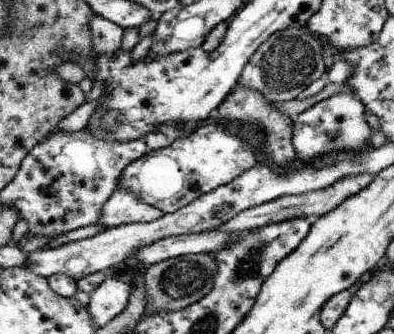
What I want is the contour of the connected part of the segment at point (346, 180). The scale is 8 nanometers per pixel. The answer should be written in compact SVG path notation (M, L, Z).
M361 173L361 175L347 175L335 183L331 183L329 187L323 187L317 191L309 191L307 193L295 194L295 195L285 195L263 203L263 205L251 207L241 211L229 219L227 223L223 223L221 227L217 227L217 231L223 231L223 233L237 233L237 231L245 232L249 229L256 229L260 227L265 227L266 225L273 225L273 223L281 223L282 221L289 221L290 219L316 219L329 213L334 207L341 205L345 199L353 197L356 193L363 191L365 187L369 185L375 179L377 175L373 173Z

